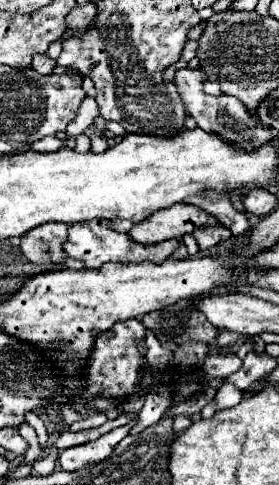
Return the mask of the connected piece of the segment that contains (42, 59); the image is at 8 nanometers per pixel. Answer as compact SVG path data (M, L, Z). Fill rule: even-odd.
M35 54L31 66L33 66L33 70L37 70L39 74L49 76L49 74L53 74L53 68L55 68L57 64L55 64L55 60L49 58L47 54Z

